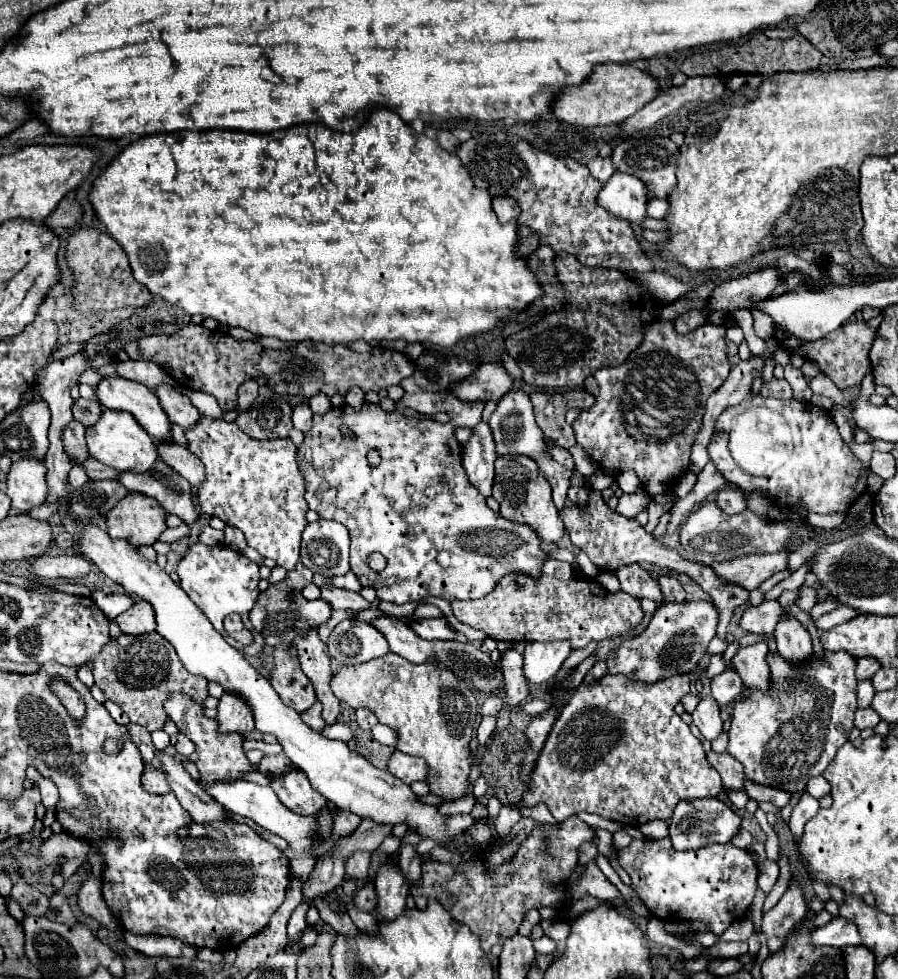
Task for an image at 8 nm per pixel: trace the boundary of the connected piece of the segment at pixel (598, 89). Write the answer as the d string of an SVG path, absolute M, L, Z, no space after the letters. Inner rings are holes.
M605 63L597 65L593 75L579 87L567 87L557 95L553 113L571 125L579 127L597 127L597 125L615 125L625 121L629 115L645 107L659 93L659 83L647 71L625 63Z

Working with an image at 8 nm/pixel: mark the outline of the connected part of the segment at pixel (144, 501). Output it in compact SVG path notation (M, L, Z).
M129 493L107 515L107 533L111 539L125 539L133 547L153 545L167 529L165 511L147 495Z

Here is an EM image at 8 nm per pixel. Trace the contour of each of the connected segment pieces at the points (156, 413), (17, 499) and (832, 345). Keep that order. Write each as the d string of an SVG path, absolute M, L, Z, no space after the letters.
M105 377L97 387L97 399L109 409L131 413L155 441L173 443L169 417L159 407L157 395L145 385L123 377Z
M25 459L11 465L7 475L7 495L11 497L11 507L27 513L33 507L45 503L49 495L47 485L47 469L45 463L37 463L37 459Z
M864 319L861 321L848 321L843 323L839 329L835 329L835 335L827 335L823 339L817 339L817 341L803 341L803 339L797 339L795 335L787 333L785 329L781 327L775 327L773 331L773 337L775 341L779 343L779 347L787 349L791 355L799 355L807 361L813 361L821 367L821 371L843 391L843 389L849 389L849 387L855 387L855 385L861 385L861 381L865 379L867 373L871 373L871 367L869 367L869 347L873 343L873 337L875 337L875 331L867 327L867 321Z

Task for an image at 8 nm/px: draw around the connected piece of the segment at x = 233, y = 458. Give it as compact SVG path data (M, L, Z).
M201 419L197 425L199 427L193 427L185 435L189 439L191 453L195 453L203 461L207 473L205 483L195 491L201 511L219 517L225 525L241 529L249 547L257 549L261 557L273 559L277 565L291 571L299 561L301 533L307 527L305 513L309 511L305 501L305 479L297 465L297 447L291 443L291 439L251 439L235 423L225 423L223 419Z

